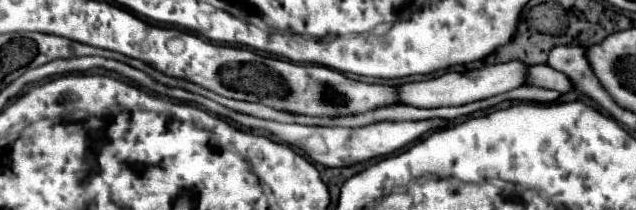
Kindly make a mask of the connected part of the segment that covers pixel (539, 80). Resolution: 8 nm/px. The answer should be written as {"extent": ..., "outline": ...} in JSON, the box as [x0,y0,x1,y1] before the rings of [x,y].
{"extent":[526,64,572,94],"outline":[[[540,64],[540,66],[530,66],[530,70],[526,72],[526,86],[538,86],[538,88],[550,88],[550,90],[558,90],[560,94],[570,92],[572,84],[570,80],[552,70],[548,64]]]}

